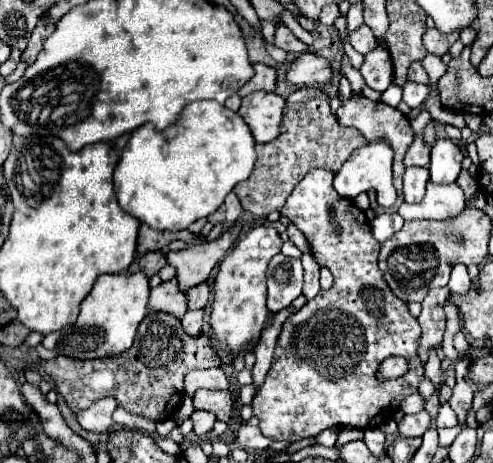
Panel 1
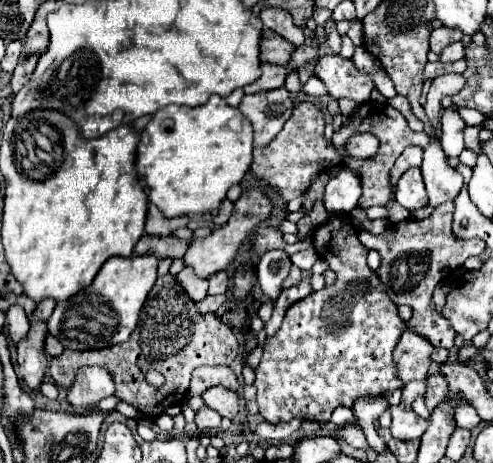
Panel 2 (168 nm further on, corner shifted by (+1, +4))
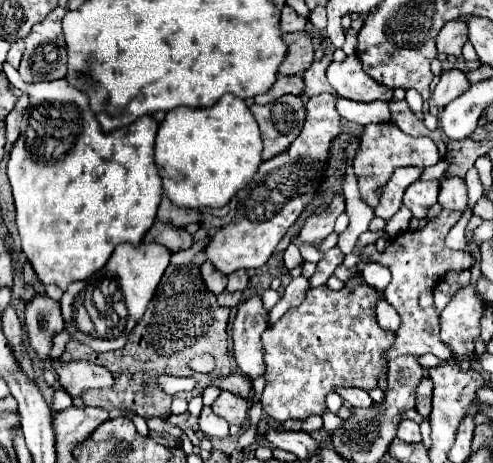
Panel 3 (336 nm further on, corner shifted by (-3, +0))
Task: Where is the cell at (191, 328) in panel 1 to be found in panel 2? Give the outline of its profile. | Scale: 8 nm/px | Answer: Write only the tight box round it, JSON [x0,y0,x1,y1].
[198,296,226,314]

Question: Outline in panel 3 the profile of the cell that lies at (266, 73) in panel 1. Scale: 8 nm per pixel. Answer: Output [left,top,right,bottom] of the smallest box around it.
[254,74,304,104]

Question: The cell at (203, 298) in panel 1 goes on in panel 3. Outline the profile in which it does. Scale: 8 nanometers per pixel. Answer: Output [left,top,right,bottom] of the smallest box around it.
[226,270,248,292]

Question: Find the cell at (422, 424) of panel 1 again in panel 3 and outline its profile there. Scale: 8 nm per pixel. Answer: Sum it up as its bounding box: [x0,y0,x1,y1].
[398,420,420,444]

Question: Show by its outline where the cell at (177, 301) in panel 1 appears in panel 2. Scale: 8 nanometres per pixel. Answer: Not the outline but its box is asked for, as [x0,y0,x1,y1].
[178,266,208,300]

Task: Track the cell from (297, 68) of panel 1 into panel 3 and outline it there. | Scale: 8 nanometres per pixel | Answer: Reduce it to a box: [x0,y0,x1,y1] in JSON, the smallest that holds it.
[328,54,392,102]

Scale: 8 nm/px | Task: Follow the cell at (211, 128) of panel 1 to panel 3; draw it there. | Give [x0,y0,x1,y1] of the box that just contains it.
[154,94,262,208]

